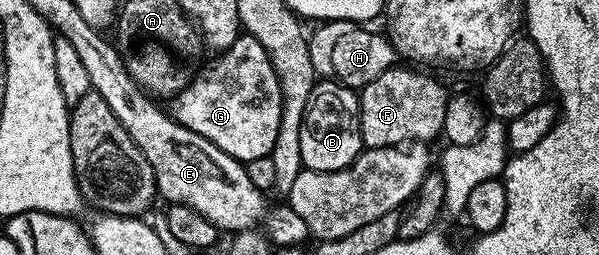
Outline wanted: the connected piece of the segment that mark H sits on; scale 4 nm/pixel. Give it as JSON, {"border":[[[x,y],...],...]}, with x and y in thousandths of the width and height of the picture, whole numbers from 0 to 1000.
{"border":[[[553,75],[533,102],[524,125],[519,122],[514,184],[519,247],[536,302],[556,298],[576,337],[601,353],[629,310],[639,278],[656,263],[661,208],[653,161],[639,129],[621,125],[609,98],[581,75]]]}

